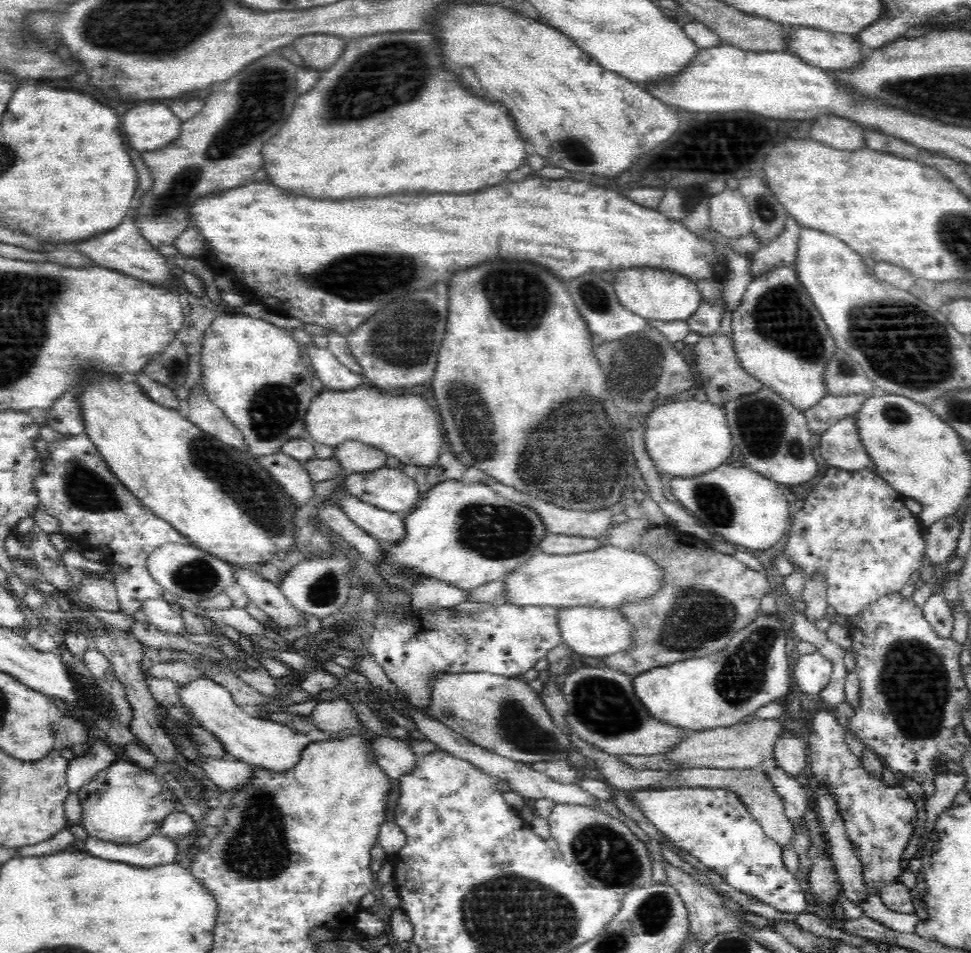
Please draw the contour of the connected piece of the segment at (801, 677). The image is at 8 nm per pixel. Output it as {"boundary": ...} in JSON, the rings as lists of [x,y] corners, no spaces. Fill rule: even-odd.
{"boundary":[[[819,652],[798,656],[792,666],[792,678],[802,694],[819,694],[828,684],[832,665]]]}

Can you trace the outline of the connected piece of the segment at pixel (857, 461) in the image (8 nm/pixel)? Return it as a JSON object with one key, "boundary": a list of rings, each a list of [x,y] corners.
{"boundary":[[[852,416],[836,422],[821,435],[820,456],[828,466],[848,473],[868,470],[870,459],[856,435]]]}

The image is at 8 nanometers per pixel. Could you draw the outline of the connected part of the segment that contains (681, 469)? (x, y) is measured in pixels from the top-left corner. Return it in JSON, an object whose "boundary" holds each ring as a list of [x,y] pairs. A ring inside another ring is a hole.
{"boundary":[[[694,398],[656,405],[642,421],[644,446],[656,472],[662,475],[690,476],[716,468],[730,454],[730,430],[725,409]]]}

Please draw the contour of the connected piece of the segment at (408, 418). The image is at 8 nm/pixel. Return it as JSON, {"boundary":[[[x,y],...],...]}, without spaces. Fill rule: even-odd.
{"boundary":[[[364,383],[356,386],[355,389],[347,391],[326,391],[316,395],[311,402],[307,414],[307,439],[312,442],[334,446],[342,440],[360,440],[365,444],[373,446],[384,453],[387,457],[392,457],[400,465],[406,467],[435,468],[439,464],[439,459],[444,443],[444,434],[438,424],[438,416],[432,410],[430,402],[420,396],[420,394],[404,394],[391,396],[382,394],[377,387],[370,388]]]}

